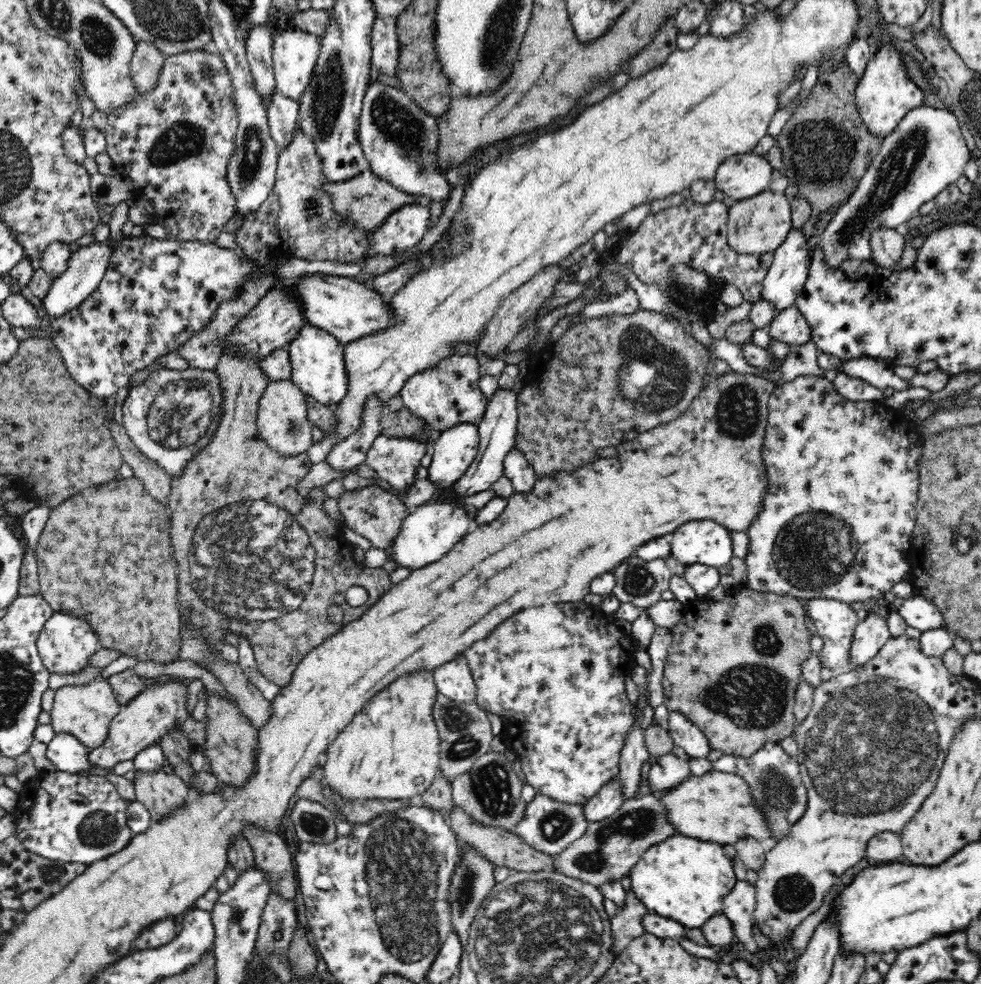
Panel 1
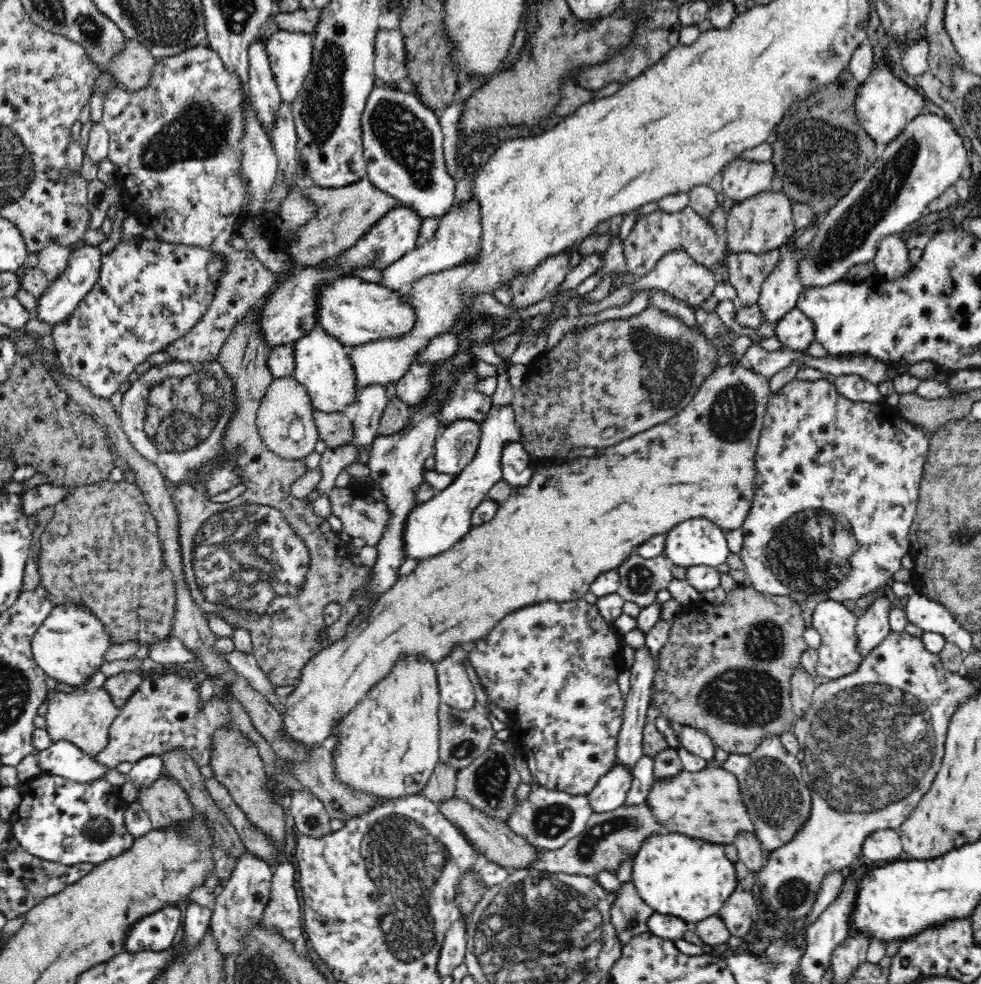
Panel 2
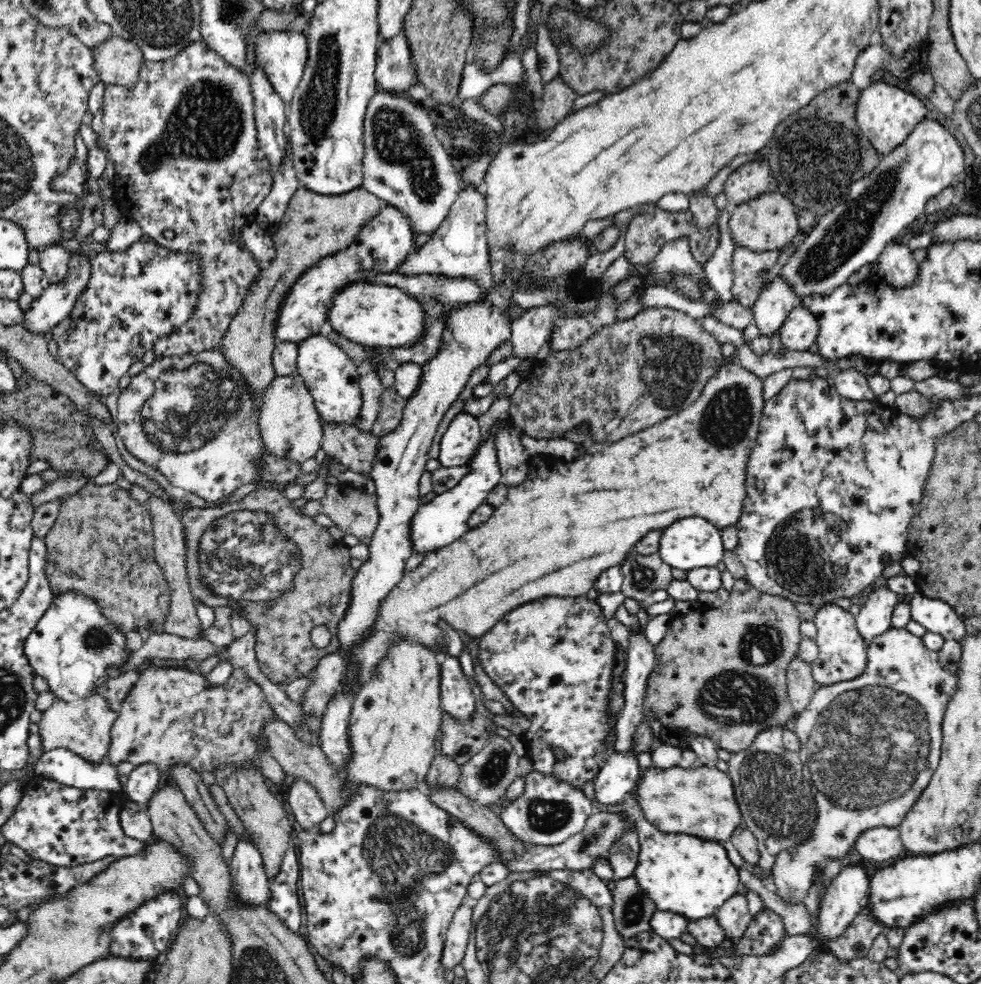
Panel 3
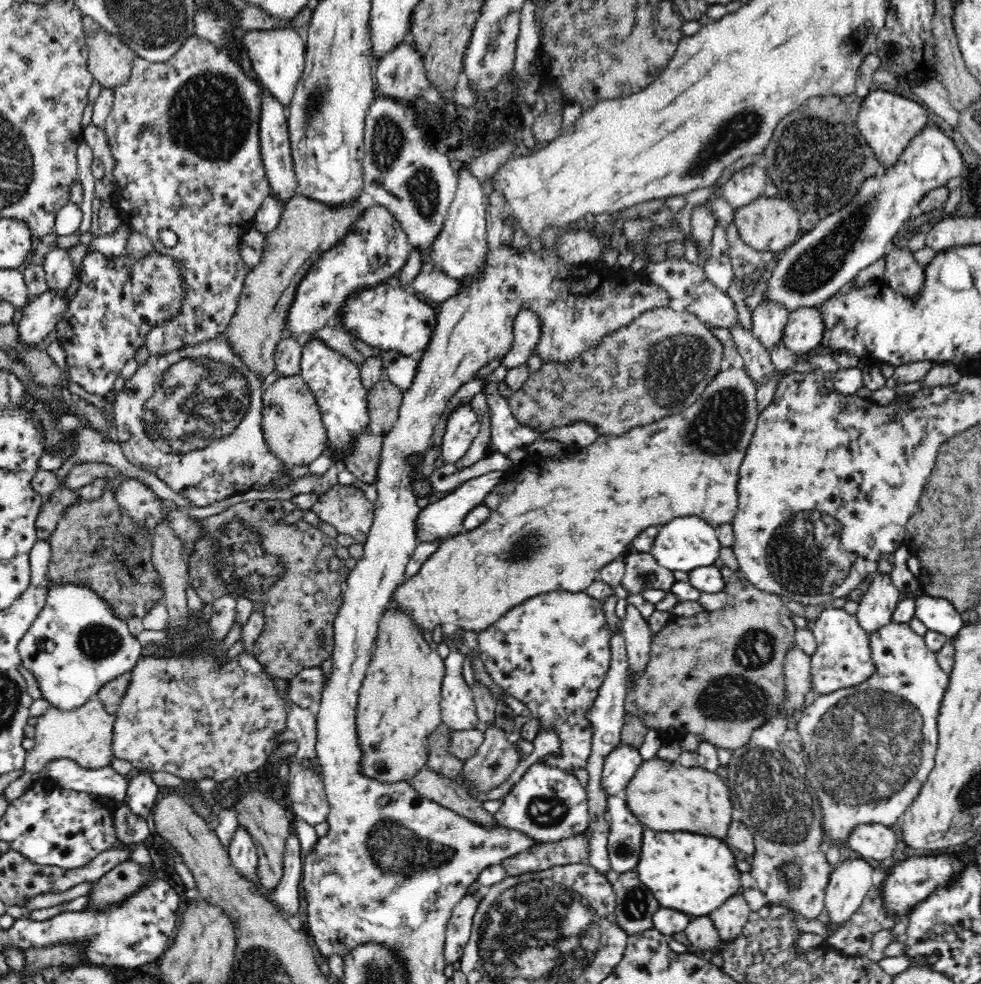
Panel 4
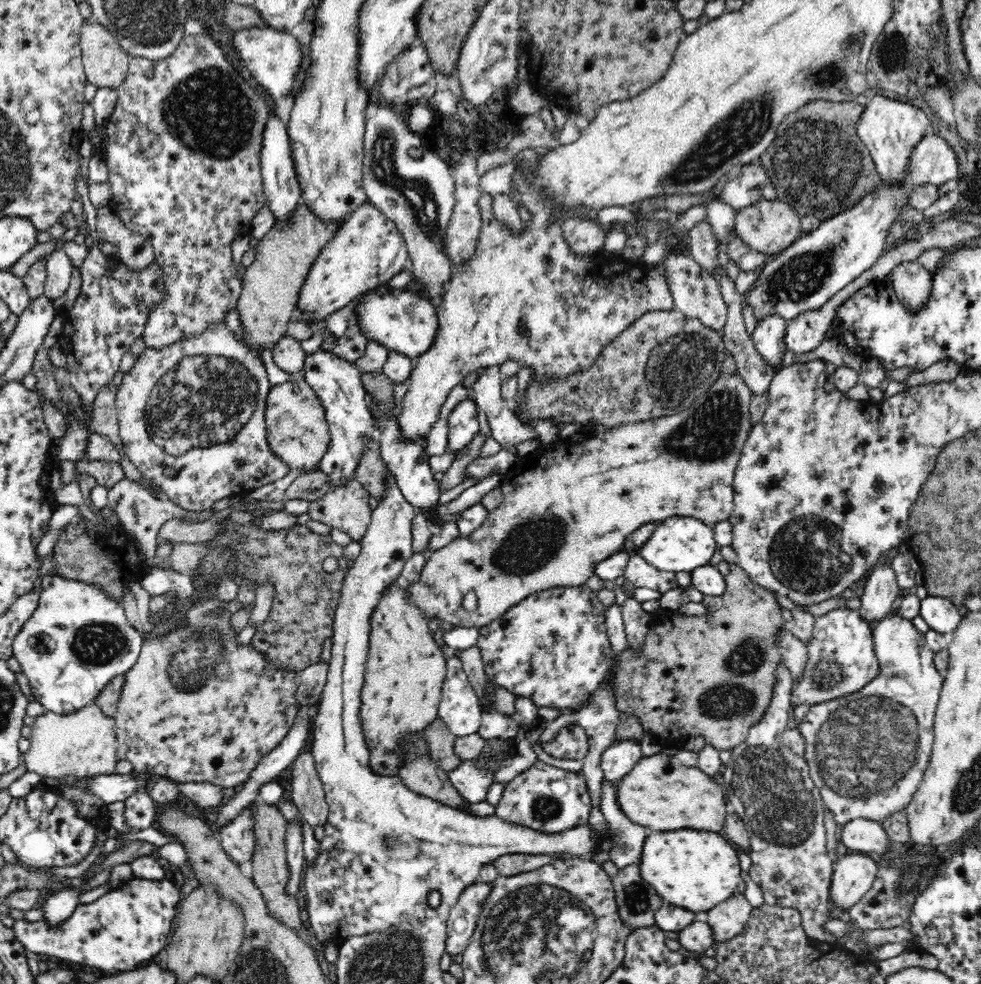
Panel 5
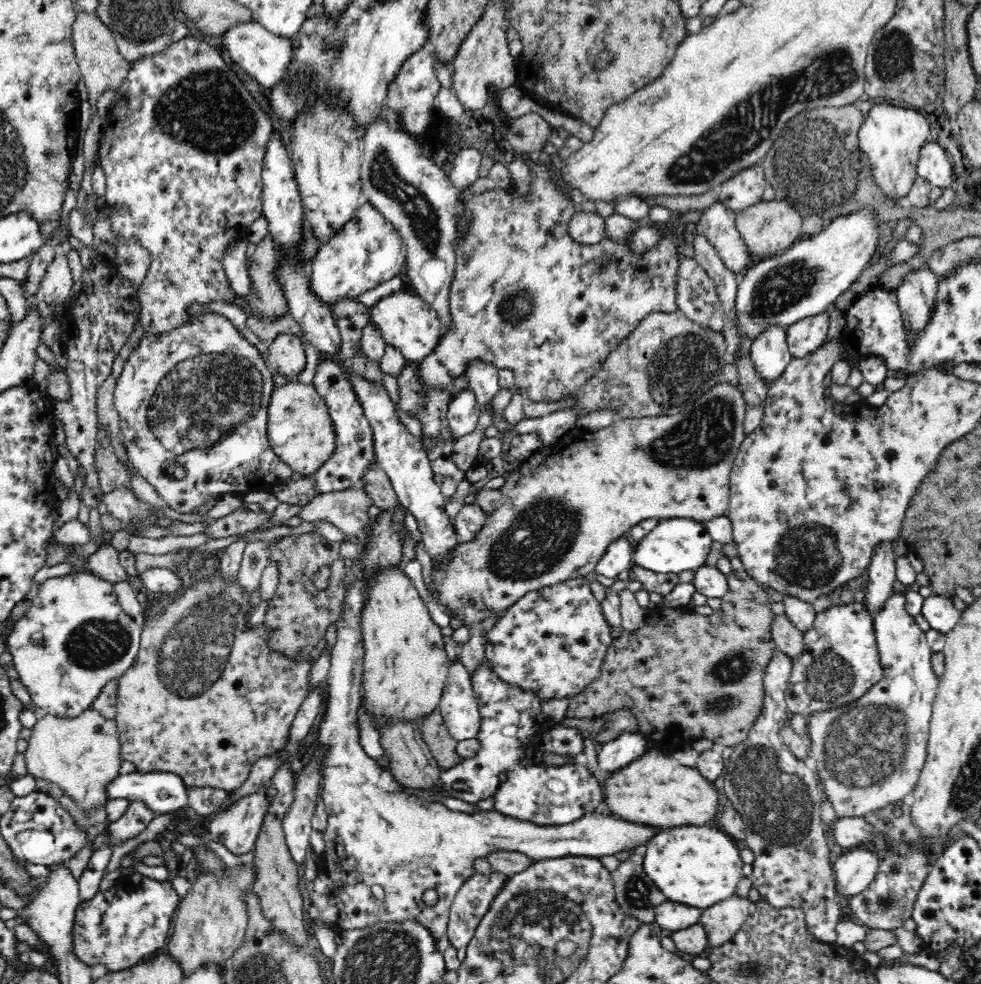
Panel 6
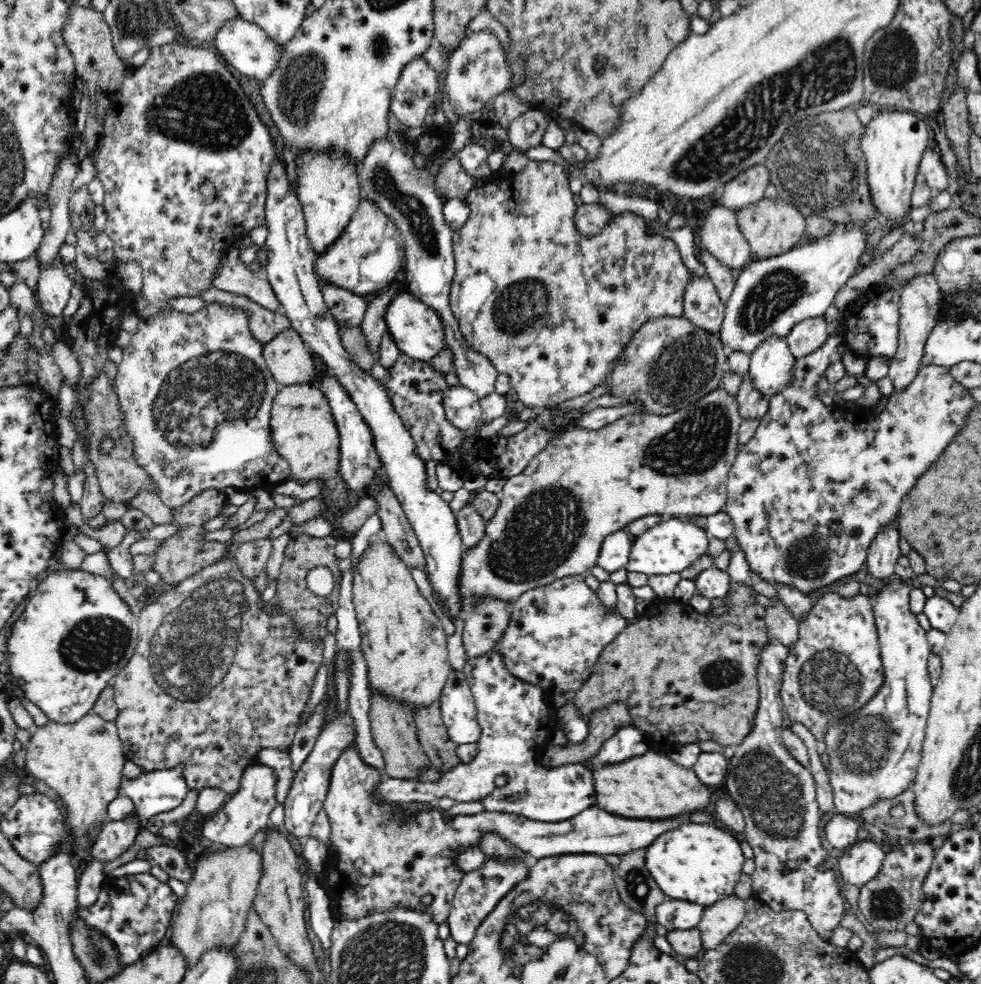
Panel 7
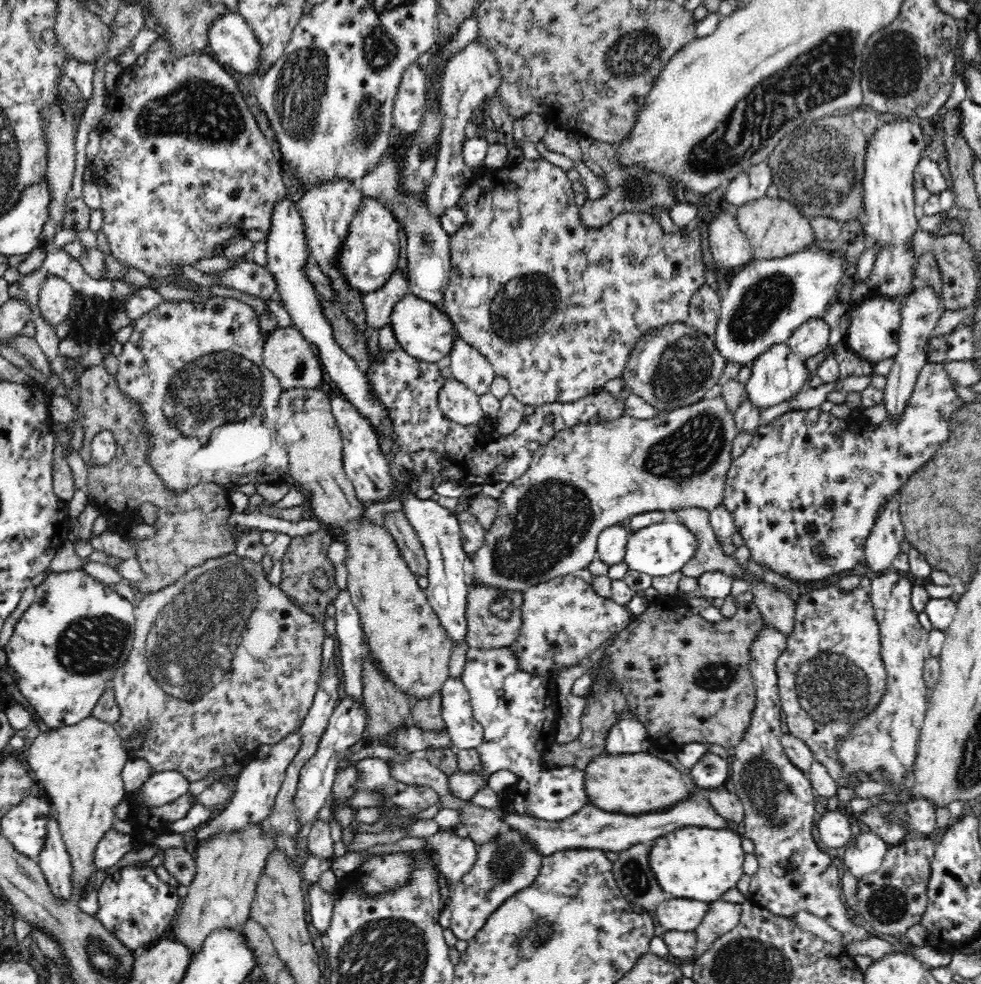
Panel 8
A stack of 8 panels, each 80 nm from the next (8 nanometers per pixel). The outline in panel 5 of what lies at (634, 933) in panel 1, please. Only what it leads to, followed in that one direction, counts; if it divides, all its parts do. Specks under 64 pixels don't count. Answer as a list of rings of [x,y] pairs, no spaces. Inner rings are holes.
[[[640,863],[618,869],[616,876],[611,879],[613,880],[618,914],[621,916],[621,919],[633,926],[634,929],[654,926],[655,913],[662,906],[664,900],[656,892],[656,889],[642,878]]]

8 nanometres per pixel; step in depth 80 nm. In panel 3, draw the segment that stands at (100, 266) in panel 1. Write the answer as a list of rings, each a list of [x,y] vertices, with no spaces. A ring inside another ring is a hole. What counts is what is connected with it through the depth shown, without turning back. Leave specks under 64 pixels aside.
[[[73,254],[69,260],[66,278],[58,284],[51,284],[42,294],[33,298],[30,307],[23,311],[22,326],[32,335],[44,335],[70,312],[78,294],[86,288],[90,278],[88,257]]]

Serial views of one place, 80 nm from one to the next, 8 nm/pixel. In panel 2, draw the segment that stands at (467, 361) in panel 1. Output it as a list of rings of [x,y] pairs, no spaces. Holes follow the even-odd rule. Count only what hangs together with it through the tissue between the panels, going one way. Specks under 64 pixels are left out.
[[[434,363],[410,364],[408,372],[396,383],[397,396],[408,406],[424,402],[432,392]],[[475,363],[466,367],[463,372],[462,376],[458,376],[458,384],[453,388],[451,395],[441,406],[439,416],[442,427],[460,418],[469,418],[480,423],[493,407],[491,397],[476,389]]]

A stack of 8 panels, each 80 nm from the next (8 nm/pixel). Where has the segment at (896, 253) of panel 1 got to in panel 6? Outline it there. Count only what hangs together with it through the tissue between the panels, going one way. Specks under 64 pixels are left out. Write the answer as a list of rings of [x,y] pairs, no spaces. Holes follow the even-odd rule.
[[[928,268],[909,272],[895,288],[897,303],[906,333],[906,347],[913,349],[915,340],[927,327],[933,313],[939,278]]]

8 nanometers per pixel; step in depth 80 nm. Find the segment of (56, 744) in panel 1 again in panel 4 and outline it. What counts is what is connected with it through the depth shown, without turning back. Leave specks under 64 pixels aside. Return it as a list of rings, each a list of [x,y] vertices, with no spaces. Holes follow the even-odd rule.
[[[58,759],[46,764],[40,775],[68,790],[96,794],[118,804],[124,802],[129,785],[129,780],[116,773],[111,766],[88,770],[70,759]]]

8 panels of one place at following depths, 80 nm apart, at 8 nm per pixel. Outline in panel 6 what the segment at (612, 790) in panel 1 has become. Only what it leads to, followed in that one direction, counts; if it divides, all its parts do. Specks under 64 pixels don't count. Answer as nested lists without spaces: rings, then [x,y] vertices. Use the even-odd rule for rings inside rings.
[[[630,731],[598,747],[596,756],[599,767],[604,772],[616,772],[622,766],[628,766],[632,760],[640,758],[649,748],[645,735],[639,731]]]

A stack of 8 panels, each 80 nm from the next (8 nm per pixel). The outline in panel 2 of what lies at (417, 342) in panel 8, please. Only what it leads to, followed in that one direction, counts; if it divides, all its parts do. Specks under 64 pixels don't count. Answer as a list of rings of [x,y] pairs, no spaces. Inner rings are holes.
[[[356,276],[339,278],[324,287],[317,302],[317,322],[345,346],[384,339],[399,339],[417,323],[415,307],[404,302],[398,291]]]

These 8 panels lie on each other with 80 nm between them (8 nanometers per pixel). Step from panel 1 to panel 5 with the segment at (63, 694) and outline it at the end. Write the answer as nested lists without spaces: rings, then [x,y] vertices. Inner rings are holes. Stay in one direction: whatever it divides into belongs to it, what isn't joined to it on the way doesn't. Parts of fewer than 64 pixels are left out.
[[[98,705],[81,708],[68,715],[45,711],[38,716],[29,739],[30,748],[22,756],[27,770],[42,778],[55,778],[67,786],[90,792],[87,784],[98,775],[114,774],[117,755],[115,719],[105,716]]]

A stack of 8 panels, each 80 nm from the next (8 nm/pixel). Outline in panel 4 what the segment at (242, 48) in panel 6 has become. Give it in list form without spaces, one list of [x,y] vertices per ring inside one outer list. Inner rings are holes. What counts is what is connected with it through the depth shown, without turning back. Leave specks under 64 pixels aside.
[[[272,28],[272,30],[250,30],[241,37],[242,46],[258,76],[261,86],[283,105],[290,104],[299,78],[305,67],[306,45],[296,30]]]

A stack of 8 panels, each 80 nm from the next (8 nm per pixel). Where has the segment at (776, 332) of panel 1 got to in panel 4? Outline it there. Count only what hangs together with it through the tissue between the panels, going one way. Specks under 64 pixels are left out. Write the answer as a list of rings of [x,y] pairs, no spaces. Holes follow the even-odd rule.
[[[802,307],[789,314],[782,342],[792,352],[803,355],[821,344],[824,329],[823,314],[819,307]]]

